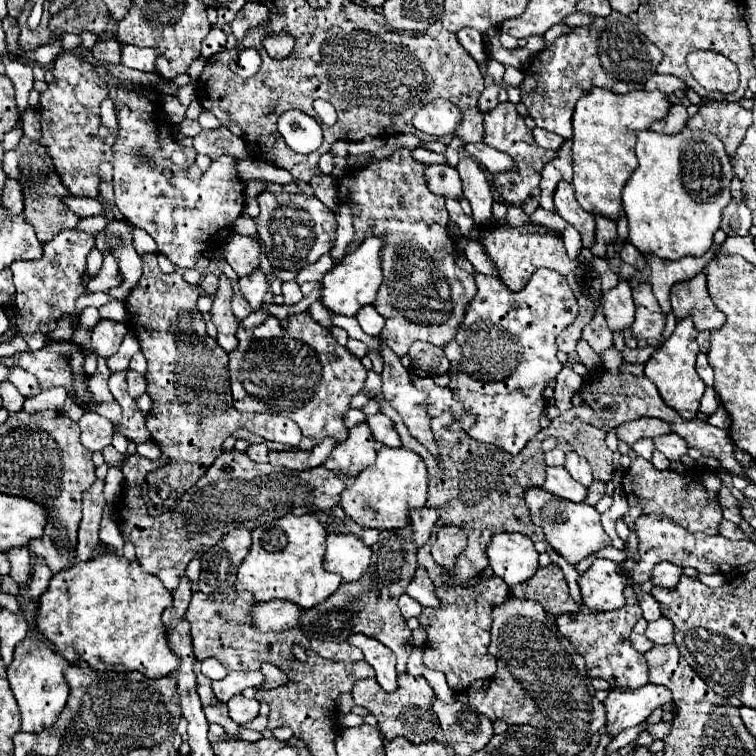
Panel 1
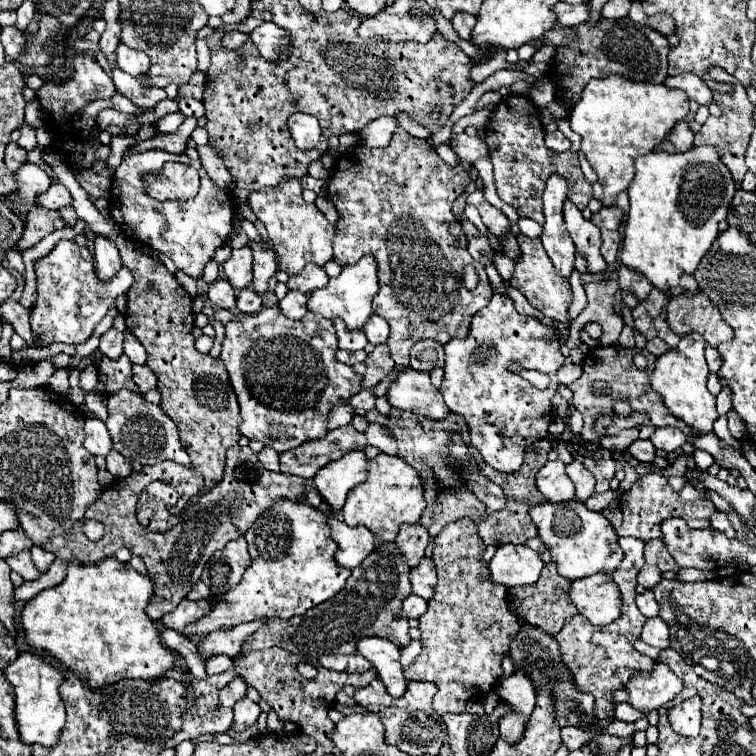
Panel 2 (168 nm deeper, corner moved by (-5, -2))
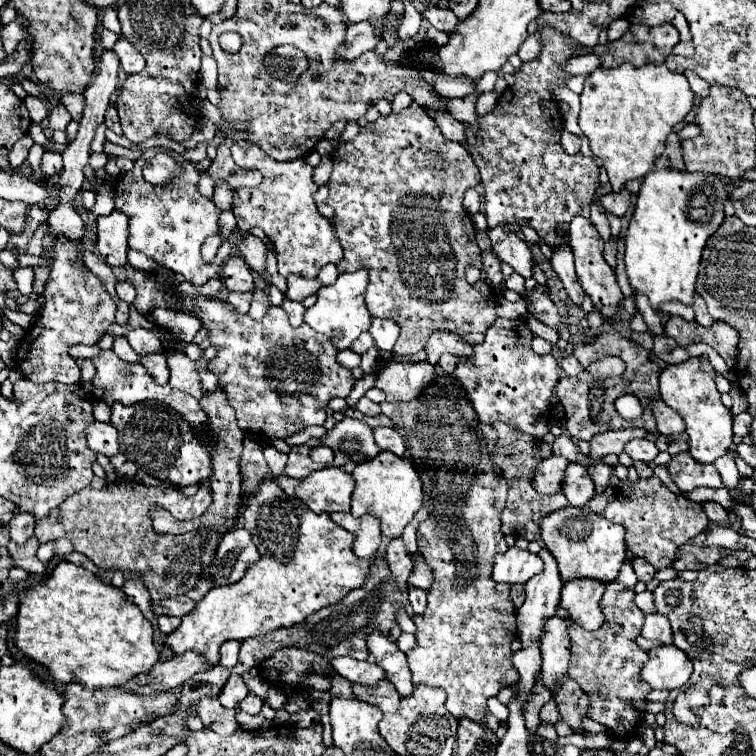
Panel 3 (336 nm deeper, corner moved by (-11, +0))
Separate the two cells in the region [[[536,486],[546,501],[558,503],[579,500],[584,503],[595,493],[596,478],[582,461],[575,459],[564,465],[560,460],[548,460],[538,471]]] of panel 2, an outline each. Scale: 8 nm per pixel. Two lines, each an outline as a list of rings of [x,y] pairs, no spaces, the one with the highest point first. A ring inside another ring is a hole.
[[[576,459],[565,465],[565,469],[569,480],[575,486],[575,500],[579,500],[582,503],[586,502],[586,499],[595,493],[596,478],[594,478],[594,474],[586,469],[582,461],[580,462]]]
[[[560,460],[546,462],[538,471],[536,486],[549,502],[570,502],[576,499],[575,486],[569,480],[564,462]]]

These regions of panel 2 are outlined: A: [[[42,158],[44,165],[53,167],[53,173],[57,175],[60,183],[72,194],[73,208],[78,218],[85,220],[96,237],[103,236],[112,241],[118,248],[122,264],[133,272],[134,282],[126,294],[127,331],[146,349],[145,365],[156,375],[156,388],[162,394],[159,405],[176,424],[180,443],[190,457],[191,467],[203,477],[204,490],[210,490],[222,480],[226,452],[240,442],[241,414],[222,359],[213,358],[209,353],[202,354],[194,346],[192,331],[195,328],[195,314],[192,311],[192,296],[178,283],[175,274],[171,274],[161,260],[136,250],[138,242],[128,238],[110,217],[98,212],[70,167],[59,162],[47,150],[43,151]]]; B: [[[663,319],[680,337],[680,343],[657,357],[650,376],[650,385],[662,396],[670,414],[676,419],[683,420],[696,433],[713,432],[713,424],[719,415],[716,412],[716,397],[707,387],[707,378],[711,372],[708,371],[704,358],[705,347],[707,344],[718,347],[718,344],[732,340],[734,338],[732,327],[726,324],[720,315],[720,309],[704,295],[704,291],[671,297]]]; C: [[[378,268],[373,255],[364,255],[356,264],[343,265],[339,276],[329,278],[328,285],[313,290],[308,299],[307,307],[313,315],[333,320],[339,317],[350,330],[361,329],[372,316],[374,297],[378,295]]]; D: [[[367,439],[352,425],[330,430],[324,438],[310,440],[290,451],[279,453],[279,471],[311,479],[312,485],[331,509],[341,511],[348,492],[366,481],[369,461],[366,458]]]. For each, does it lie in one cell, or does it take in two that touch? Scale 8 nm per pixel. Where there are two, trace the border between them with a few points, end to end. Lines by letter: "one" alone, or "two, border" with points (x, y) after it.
A: one
B: two, border (680, 337), (686, 332), (696, 331), (707, 343)
C: one
D: two, border (363, 448), (346, 451), (337, 459), (327, 463), (312, 479)

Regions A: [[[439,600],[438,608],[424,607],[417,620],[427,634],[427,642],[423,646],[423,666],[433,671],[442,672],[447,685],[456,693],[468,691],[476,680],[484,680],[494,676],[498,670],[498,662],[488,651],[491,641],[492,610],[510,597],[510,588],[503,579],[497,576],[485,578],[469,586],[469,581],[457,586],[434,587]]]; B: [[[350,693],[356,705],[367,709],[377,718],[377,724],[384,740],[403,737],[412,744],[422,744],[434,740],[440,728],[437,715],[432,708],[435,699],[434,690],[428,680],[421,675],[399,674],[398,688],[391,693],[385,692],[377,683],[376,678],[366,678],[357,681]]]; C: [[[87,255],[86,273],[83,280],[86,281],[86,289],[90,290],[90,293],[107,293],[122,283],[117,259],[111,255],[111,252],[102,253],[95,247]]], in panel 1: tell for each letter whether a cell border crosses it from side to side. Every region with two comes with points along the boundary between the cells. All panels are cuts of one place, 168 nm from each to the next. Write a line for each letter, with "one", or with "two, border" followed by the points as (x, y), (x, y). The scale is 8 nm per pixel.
A: one
B: one
C: two, border (103, 253), (100, 268), (87, 282)

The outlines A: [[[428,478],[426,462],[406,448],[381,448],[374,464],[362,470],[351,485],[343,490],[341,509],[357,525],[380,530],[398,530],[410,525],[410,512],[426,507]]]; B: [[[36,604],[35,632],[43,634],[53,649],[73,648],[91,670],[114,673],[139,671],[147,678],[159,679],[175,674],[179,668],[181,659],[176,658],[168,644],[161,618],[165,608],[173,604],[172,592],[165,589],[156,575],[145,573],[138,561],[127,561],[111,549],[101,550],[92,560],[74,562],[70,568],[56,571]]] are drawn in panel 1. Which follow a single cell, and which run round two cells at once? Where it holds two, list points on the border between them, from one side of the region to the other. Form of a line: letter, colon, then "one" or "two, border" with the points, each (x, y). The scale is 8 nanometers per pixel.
A: one
B: one

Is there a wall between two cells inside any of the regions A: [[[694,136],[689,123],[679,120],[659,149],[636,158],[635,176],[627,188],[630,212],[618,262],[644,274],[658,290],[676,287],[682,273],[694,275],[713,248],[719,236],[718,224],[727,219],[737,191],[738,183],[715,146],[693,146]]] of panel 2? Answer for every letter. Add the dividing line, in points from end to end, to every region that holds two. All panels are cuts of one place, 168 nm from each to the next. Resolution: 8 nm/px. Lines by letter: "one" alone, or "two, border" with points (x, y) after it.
A: two, border (693, 146), (684, 151), (675, 152), (658, 149)

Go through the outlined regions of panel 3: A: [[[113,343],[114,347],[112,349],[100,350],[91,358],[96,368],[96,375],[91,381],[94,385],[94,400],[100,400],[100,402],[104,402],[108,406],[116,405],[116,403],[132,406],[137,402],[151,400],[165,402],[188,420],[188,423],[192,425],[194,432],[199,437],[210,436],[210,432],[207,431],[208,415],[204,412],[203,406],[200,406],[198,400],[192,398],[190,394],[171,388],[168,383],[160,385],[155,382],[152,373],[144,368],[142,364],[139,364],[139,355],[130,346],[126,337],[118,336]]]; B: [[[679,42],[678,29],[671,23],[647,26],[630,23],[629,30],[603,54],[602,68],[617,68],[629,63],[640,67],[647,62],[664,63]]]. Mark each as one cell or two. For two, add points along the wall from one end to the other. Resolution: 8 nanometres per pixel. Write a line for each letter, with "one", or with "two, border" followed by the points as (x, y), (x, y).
A: two, border (110, 349), (123, 361), (138, 363)
B: one

